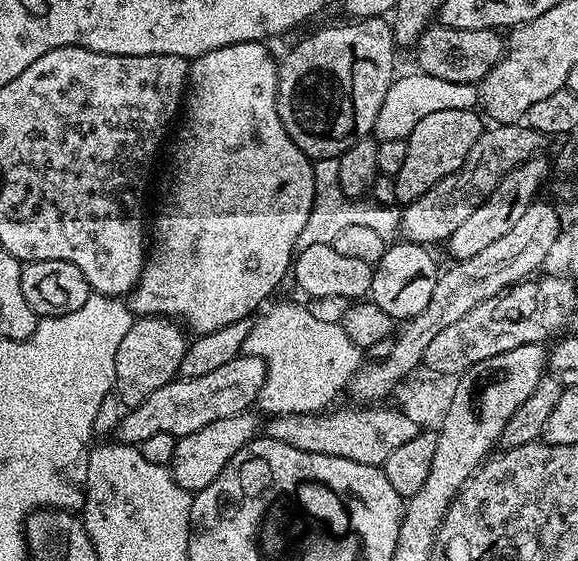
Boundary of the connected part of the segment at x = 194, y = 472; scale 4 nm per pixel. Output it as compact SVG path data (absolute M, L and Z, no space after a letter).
M246 411L230 418L218 418L218 422L210 422L210 426L202 426L202 430L194 430L194 434L179 437L174 446L174 458L170 465L174 482L178 482L178 486L193 494L210 486L210 482L214 482L214 478L222 474L226 462L230 462L230 458L234 458L234 454L238 454L242 446L257 439L258 420L256 424L252 415L251 411Z

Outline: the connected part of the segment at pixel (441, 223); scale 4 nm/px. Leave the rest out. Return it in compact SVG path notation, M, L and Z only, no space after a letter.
M523 123L489 127L480 135L478 142L474 142L470 154L466 154L466 162L462 162L462 166L454 170L454 174L446 174L446 178L430 186L430 190L426 190L422 198L403 205L399 235L409 244L433 246L439 240L440 243L447 242L450 234L458 230L458 225L470 218L470 214L474 214L474 210L478 210L478 206L482 206L486 198L490 198L498 182L502 182L502 178L506 178L510 170L541 151L540 143L540 133Z

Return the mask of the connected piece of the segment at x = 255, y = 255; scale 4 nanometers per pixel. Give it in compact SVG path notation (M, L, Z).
M259 40L238 42L230 46L222 46L218 50L210 50L206 54L195 57L188 65L188 83L182 101L186 112L188 108L188 129L185 130L184 137L181 138L180 145L172 156L172 177L168 180L164 201L156 212L156 241L153 244L151 241L140 281L130 293L130 307L137 317L163 316L179 322L189 333L196 336L210 334L210 330L222 330L222 326L230 326L230 322L249 319L261 307L259 304L283 282L284 276L286 280L289 275L294 253L297 251L296 239L302 232L302 226L306 226L306 218L310 218L310 210L314 202L314 170L313 161L292 141L290 134L286 134L282 126L282 118L278 118L276 95L280 73L277 57L272 57L268 47L267 43Z

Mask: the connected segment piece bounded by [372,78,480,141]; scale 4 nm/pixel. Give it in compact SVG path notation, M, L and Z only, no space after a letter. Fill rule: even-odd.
M431 78L420 80L393 79L386 90L386 98L382 98L382 110L378 110L378 118L374 122L372 132L377 141L407 140L408 135L422 122L422 118L436 113L438 110L475 109L480 102L480 94L475 84L462 82L442 82Z

